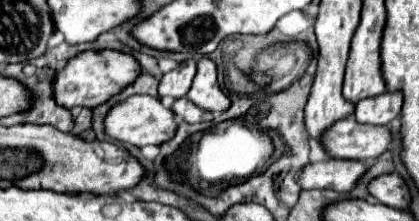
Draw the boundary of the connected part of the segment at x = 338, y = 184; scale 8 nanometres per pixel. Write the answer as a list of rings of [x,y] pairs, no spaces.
[[[326,159],[320,163],[304,165],[304,171],[296,179],[300,179],[302,189],[334,189],[334,191],[350,191],[354,183],[366,171],[366,163],[348,161],[348,159]]]

